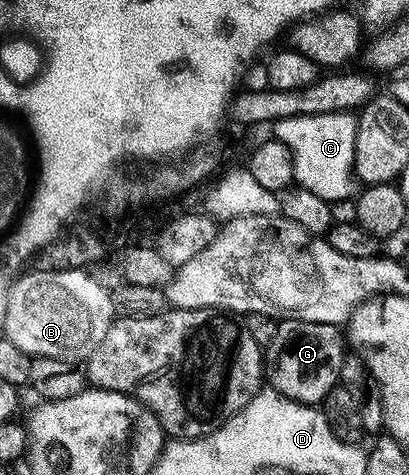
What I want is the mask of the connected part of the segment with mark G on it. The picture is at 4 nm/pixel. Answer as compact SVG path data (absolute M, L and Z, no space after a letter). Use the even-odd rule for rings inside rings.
M286 318L278 322L275 339L267 347L264 357L265 383L272 390L305 407L320 408L325 398L341 383L347 339L340 327Z

